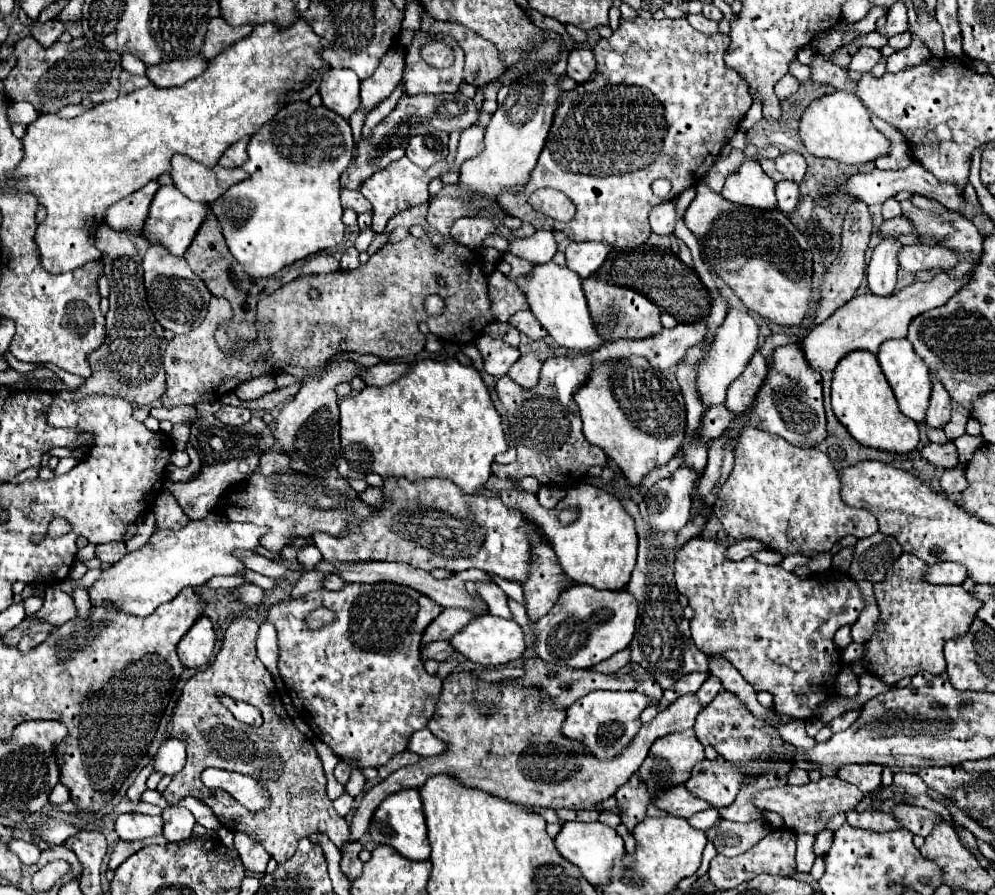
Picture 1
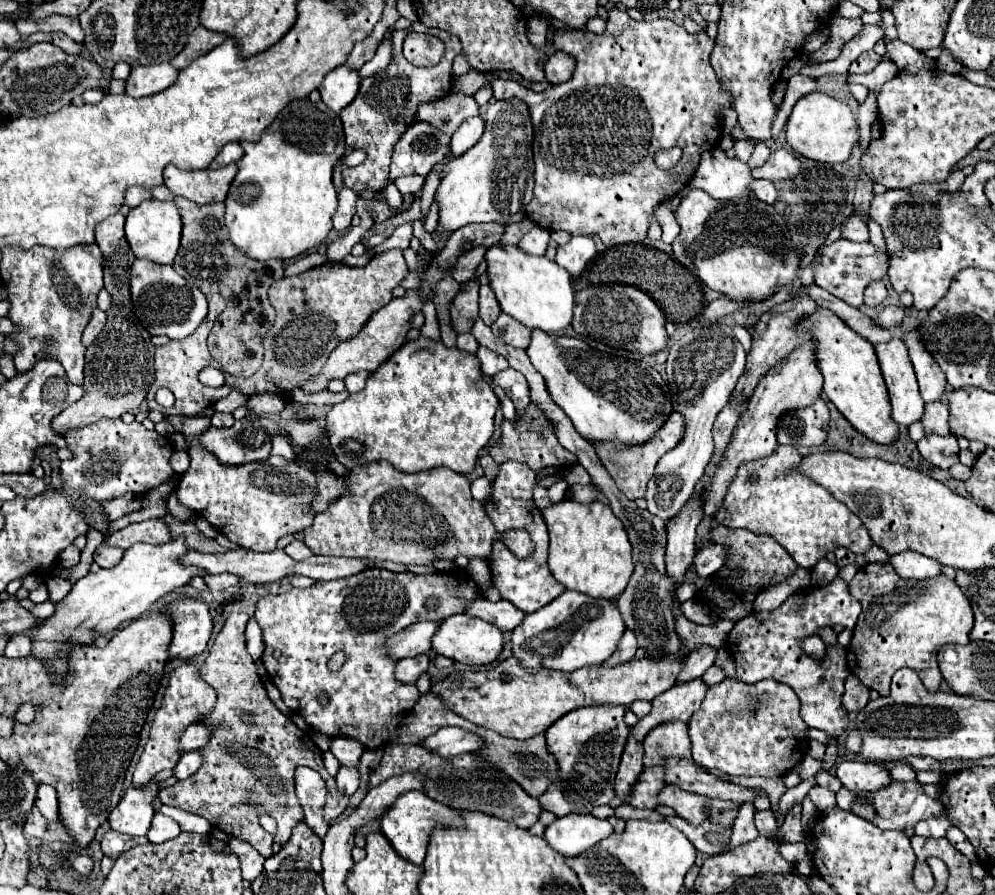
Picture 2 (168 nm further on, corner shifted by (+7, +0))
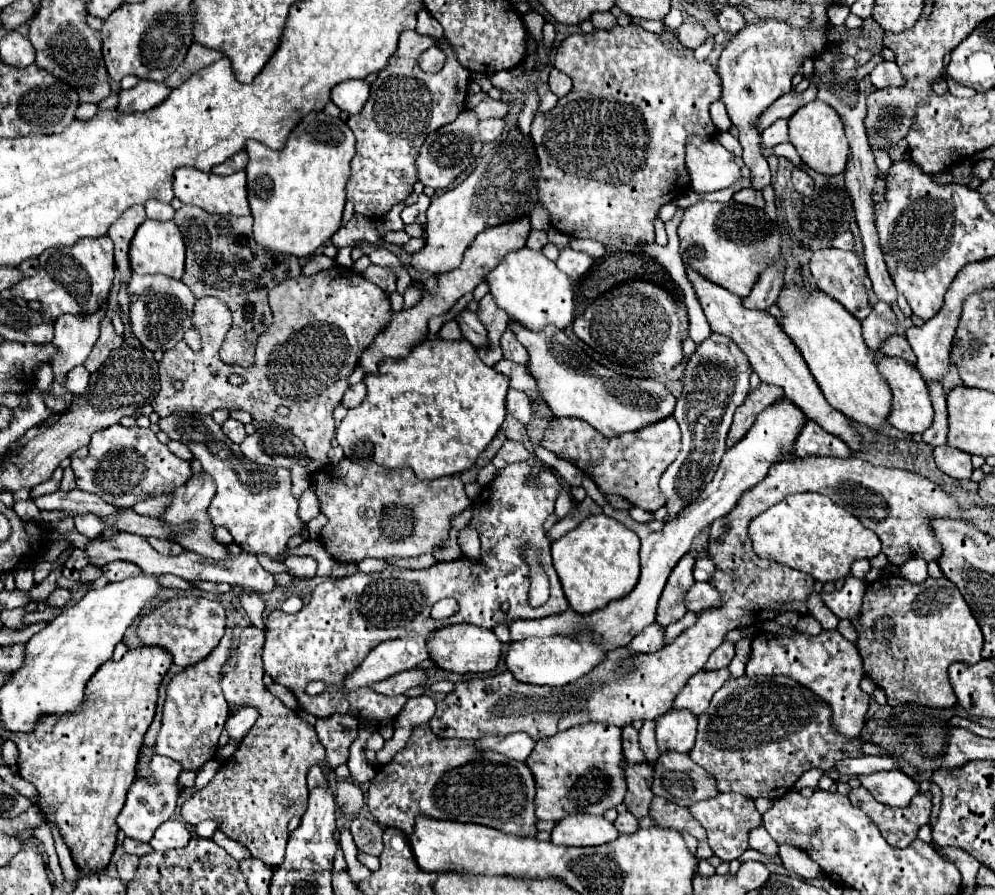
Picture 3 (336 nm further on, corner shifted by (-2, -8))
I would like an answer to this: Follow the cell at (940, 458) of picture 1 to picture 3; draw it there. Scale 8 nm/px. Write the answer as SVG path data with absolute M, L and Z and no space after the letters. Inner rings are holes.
M941 445L935 449L935 463L943 473L947 473L953 479L971 479L971 455L965 451Z

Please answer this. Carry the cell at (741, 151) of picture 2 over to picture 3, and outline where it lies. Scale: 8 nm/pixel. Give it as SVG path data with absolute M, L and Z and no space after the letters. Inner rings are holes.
M779 119L779 121L773 123L769 129L763 131L761 139L763 139L763 145L765 145L765 147L775 147L775 145L779 145L779 143L788 142L788 121Z

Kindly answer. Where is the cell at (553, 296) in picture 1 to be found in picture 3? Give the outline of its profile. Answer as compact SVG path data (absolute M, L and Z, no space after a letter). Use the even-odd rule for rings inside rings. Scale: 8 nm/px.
M527 247L507 253L501 263L485 277L485 281L489 283L489 293L493 295L493 299L497 301L497 305L507 311L507 315L515 321L519 321L521 325L525 325L531 331L541 331L541 327L553 323L559 329L565 329L571 321L573 321L573 289L571 289L571 281L563 271L557 271L557 265L553 261L549 261L541 251L531 251Z

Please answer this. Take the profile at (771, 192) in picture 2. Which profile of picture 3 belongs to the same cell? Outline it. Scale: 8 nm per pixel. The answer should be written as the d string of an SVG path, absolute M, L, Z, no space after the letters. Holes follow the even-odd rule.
M741 189L741 191L737 191L733 195L733 201L745 203L745 205L751 205L751 207L765 207L761 191L755 191L755 189Z

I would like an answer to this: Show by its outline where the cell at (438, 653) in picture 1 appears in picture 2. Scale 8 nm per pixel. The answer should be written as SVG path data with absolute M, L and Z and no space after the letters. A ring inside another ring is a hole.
M426 653L400 659L396 665L396 679L402 683L416 683L420 673L424 673L428 669L428 663L430 663L430 657Z

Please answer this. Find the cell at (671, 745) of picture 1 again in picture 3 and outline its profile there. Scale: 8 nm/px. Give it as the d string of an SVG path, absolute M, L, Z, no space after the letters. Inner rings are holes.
M667 711L655 721L655 735L659 751L679 751L687 753L695 743L697 735L697 715L691 711Z

